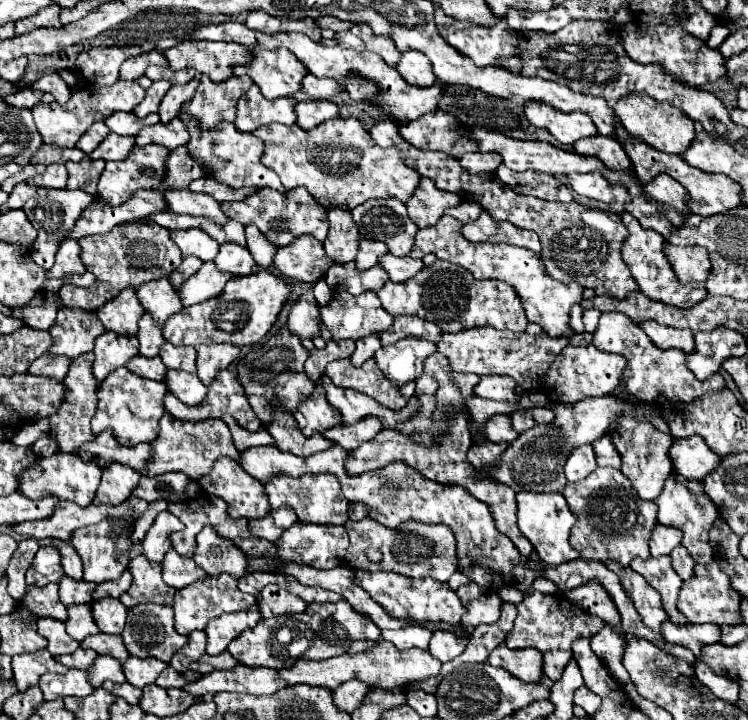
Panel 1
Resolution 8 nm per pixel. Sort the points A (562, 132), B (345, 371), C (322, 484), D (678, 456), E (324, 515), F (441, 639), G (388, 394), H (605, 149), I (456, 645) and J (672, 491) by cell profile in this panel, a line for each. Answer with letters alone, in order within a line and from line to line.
A
B G
C E
D
F I
H
J

